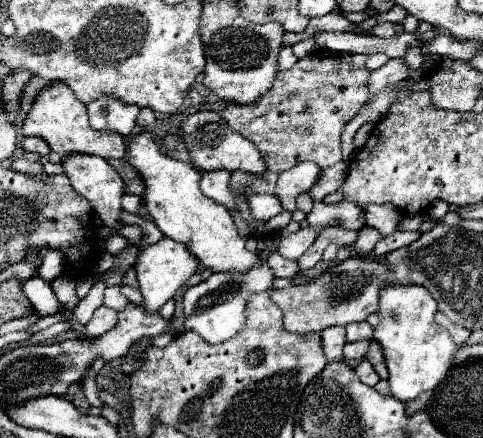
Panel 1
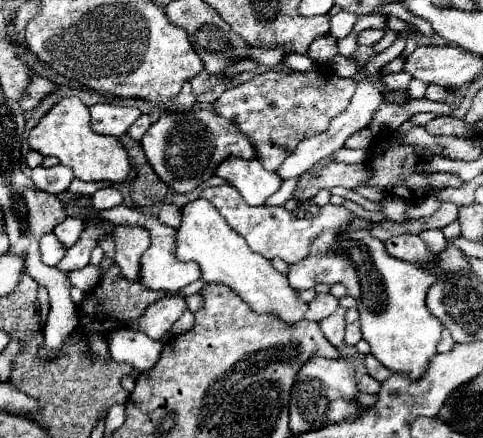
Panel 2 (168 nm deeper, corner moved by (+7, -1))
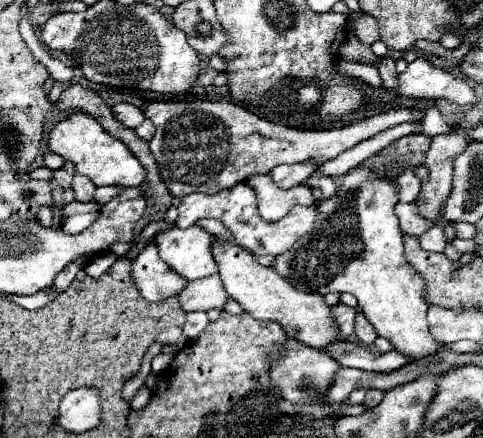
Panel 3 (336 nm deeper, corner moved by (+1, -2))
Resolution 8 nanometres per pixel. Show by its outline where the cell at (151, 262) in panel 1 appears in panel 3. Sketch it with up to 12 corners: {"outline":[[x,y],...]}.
{"outline":[[200,226],[156,232],[162,262],[188,282],[218,272]]}

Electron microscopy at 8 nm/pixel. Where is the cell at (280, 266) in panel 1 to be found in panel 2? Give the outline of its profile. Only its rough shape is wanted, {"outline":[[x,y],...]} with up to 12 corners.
{"outline":[[372,221],[326,229],[290,287],[342,283],[372,355],[422,377],[443,329],[430,271],[386,253]]}

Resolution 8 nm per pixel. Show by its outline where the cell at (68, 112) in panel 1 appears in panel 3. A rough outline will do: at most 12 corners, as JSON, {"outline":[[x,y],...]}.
{"outline":[[90,114],[48,132],[48,150],[96,186],[140,186],[146,170]]}

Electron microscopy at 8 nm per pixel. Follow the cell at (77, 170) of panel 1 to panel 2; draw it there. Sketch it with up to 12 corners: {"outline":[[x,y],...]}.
{"outline":[[114,225],[114,261],[122,275],[140,281],[140,257],[150,235],[140,227]]}

